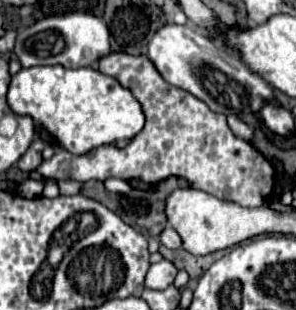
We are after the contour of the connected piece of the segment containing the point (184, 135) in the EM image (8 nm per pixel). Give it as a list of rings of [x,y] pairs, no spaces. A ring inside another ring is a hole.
[[[112,52],[106,58],[100,58],[100,72],[116,78],[138,98],[146,114],[142,134],[122,150],[116,146],[100,146],[84,156],[60,150],[36,168],[38,174],[44,178],[78,182],[88,182],[92,178],[106,180],[108,176],[114,176],[122,180],[144,180],[148,184],[178,176],[184,178],[190,188],[204,190],[220,200],[230,200],[248,208],[268,206],[268,196],[274,190],[274,168],[248,140],[232,134],[224,114],[212,112],[190,92],[168,84],[148,56]]]

